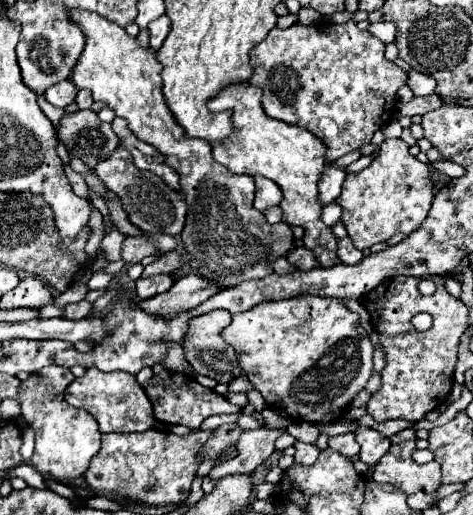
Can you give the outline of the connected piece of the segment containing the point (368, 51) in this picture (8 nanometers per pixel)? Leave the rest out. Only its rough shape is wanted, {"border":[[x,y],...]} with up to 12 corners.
{"border":[[355,21],[271,29],[251,85],[331,163],[395,113],[407,73]]}

